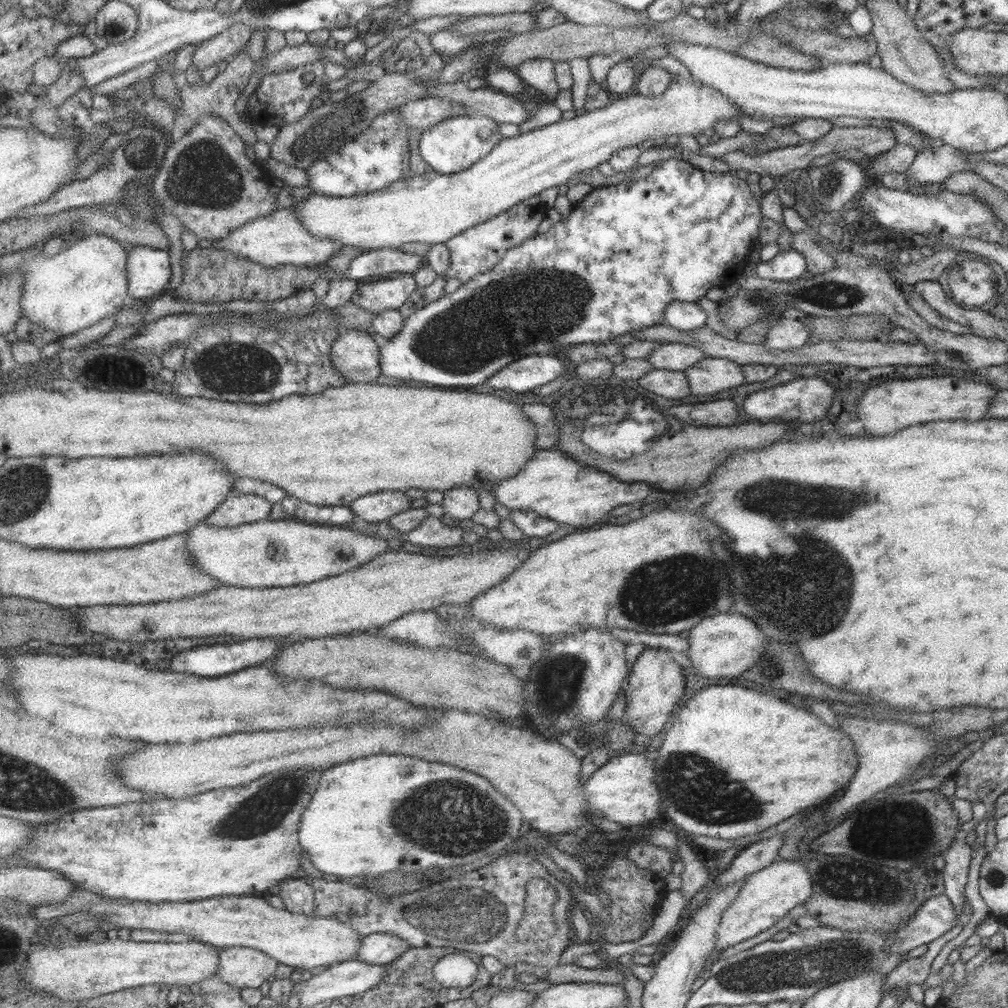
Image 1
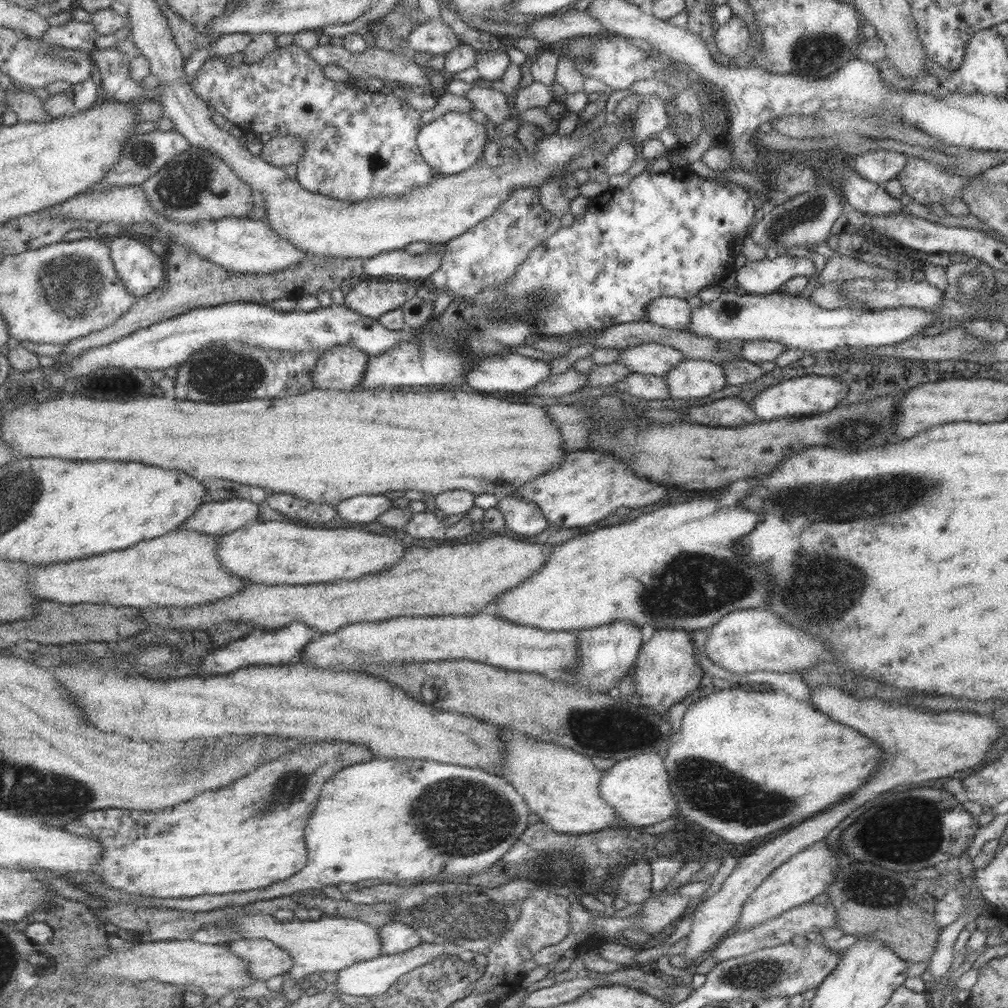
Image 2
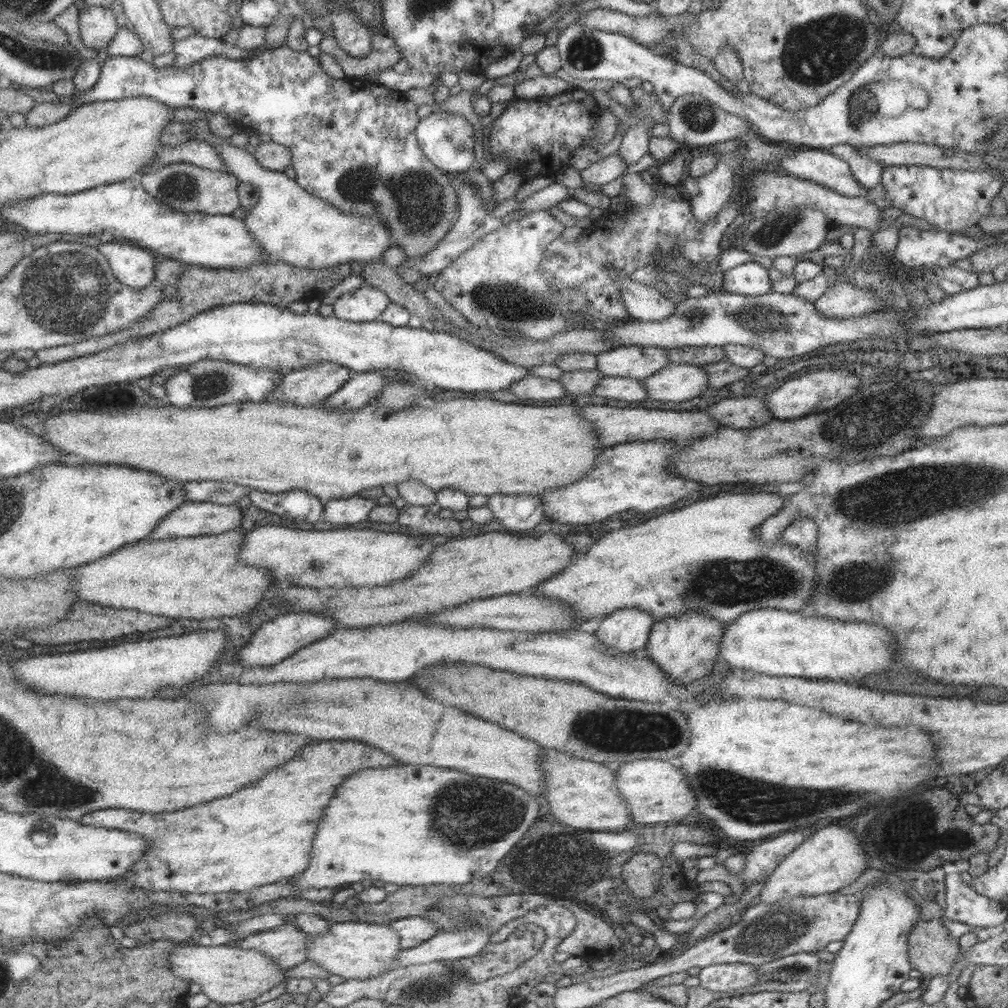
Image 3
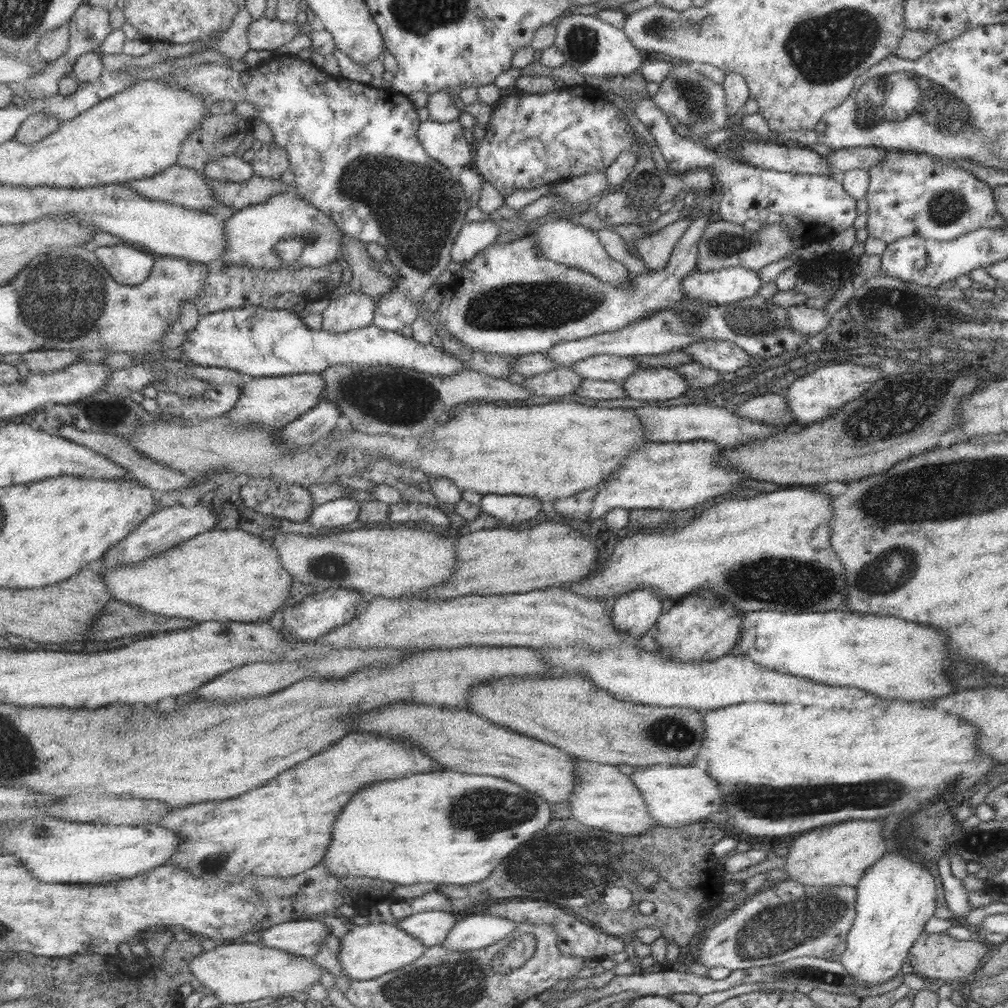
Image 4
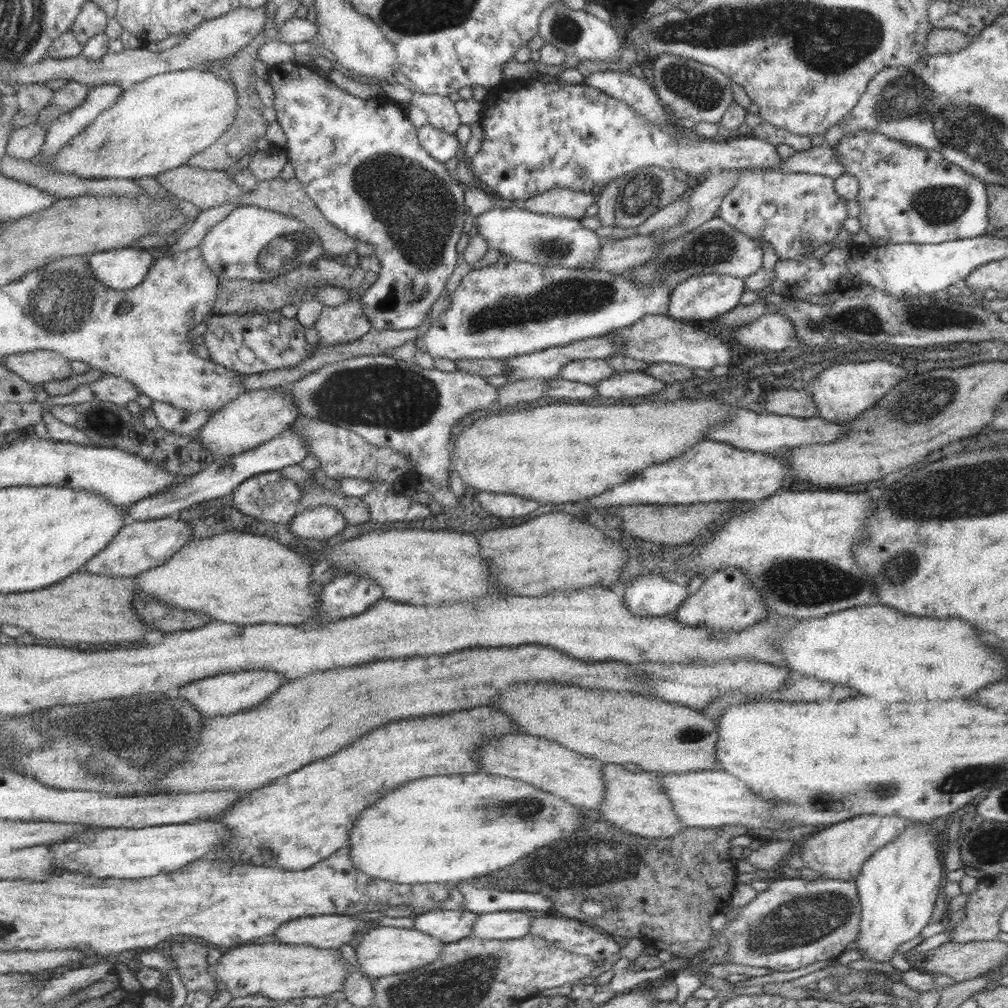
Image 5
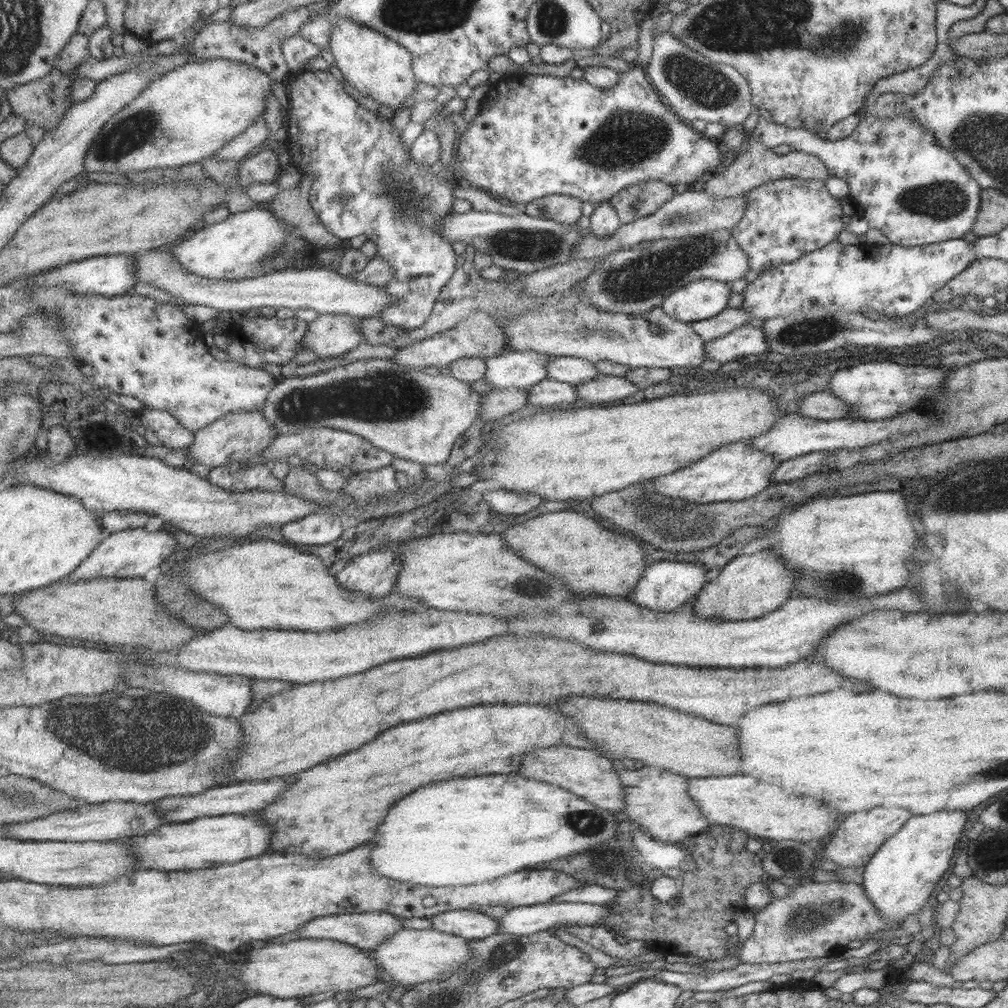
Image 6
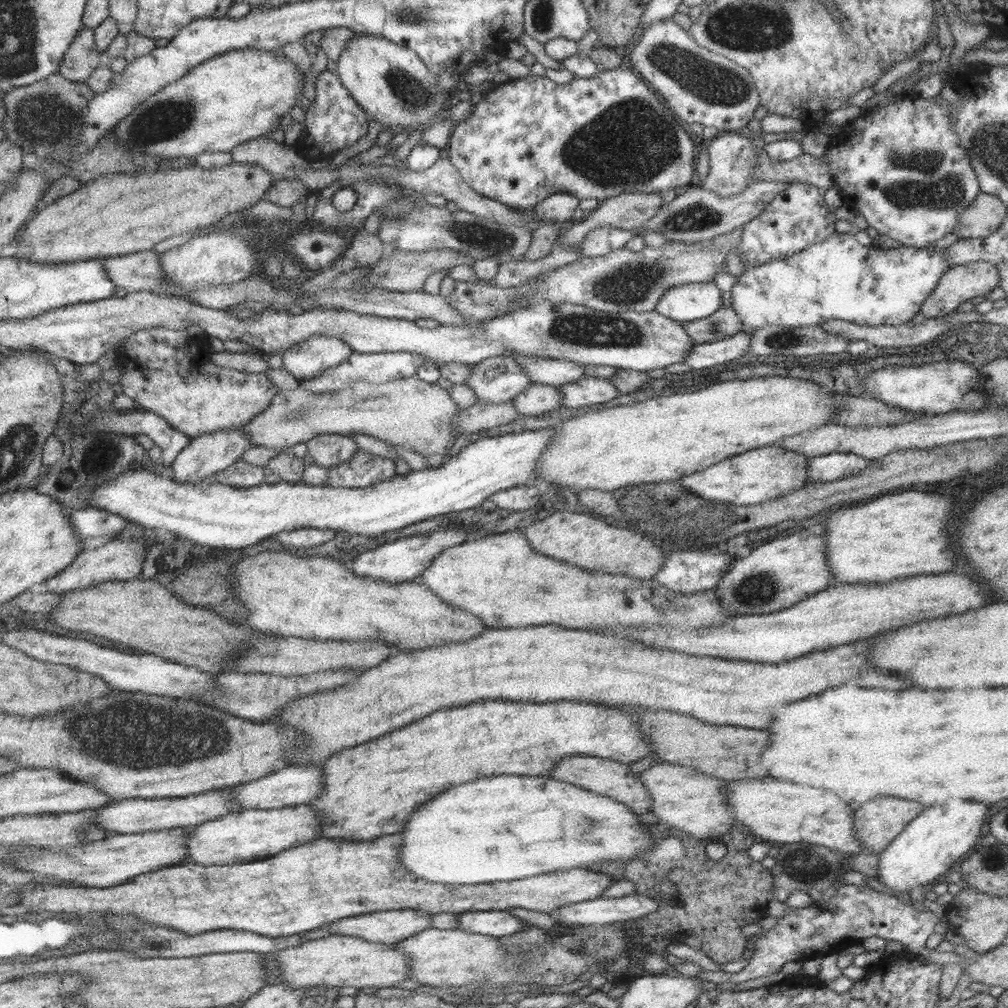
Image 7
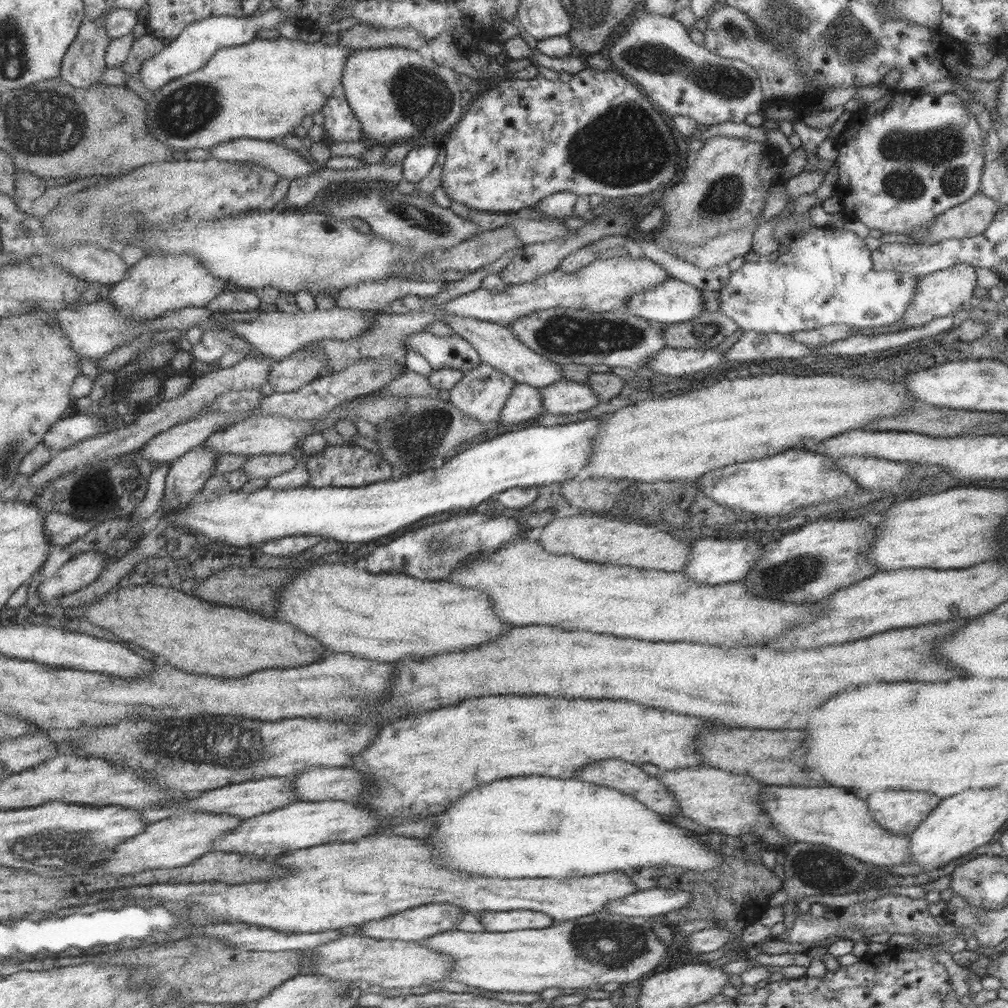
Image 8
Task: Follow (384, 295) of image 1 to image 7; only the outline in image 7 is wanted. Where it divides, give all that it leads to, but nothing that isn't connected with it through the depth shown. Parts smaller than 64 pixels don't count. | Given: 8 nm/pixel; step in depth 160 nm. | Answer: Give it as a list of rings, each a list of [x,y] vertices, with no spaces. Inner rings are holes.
[[[321,334],[294,344],[281,355],[286,371],[302,382],[343,364],[353,353],[343,339]]]

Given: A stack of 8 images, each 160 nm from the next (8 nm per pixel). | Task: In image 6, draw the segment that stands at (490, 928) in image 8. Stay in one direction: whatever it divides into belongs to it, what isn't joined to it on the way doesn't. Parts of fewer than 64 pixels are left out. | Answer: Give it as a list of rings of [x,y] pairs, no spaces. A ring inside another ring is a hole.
[[[472,909],[441,912],[440,915],[436,915],[429,920],[433,922],[430,927],[433,928],[433,930],[448,933],[451,936],[461,936],[461,938],[465,938],[465,940],[469,941],[482,940],[487,936],[492,936],[499,933],[499,930],[497,930],[497,920],[489,918],[489,916]]]

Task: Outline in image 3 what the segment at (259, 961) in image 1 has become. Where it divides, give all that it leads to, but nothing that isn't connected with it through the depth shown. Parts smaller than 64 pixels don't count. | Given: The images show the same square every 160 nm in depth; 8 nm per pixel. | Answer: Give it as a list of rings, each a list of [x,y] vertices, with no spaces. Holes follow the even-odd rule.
[[[295,922],[265,930],[241,940],[240,947],[249,951],[265,952],[281,968],[288,970],[303,964],[309,957],[309,935]]]

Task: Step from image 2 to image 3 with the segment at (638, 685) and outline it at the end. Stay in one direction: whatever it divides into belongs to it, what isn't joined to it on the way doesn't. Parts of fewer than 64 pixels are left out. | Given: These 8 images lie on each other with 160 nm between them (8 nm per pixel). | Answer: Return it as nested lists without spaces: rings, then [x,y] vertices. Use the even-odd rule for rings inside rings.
[[[695,611],[682,612],[677,616],[657,618],[652,624],[646,645],[645,654],[674,683],[690,683],[706,677],[717,660],[722,632],[726,624],[710,619],[707,615]]]

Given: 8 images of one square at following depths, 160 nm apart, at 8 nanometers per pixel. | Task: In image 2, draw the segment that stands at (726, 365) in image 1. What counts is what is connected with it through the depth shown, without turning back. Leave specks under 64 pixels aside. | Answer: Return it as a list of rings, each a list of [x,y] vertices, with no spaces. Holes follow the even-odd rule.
[[[683,359],[664,374],[670,396],[675,398],[703,398],[727,386],[719,364],[701,359]]]

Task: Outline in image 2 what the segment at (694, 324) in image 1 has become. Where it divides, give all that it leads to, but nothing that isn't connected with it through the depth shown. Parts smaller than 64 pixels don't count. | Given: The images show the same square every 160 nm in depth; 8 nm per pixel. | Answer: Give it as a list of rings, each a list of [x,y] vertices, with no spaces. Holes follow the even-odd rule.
[[[659,297],[653,299],[645,308],[645,320],[663,328],[686,330],[690,317],[689,306],[685,299]]]

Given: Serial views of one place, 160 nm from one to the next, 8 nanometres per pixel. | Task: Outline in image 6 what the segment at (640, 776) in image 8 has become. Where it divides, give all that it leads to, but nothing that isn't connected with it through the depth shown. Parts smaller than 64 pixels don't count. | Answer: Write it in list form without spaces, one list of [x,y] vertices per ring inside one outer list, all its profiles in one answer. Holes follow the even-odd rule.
[[[563,745],[536,748],[523,756],[520,766],[519,772],[515,774],[557,785],[590,802],[594,807],[612,813],[622,812],[625,808],[624,788],[618,778],[618,772],[612,761],[595,749],[587,750]]]

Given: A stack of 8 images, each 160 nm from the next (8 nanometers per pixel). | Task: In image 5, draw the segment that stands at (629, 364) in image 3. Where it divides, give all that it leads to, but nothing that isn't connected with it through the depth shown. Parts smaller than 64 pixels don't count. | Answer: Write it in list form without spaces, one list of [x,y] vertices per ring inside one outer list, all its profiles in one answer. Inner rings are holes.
[[[605,359],[572,360],[566,362],[559,371],[558,377],[563,380],[594,385],[613,373]]]

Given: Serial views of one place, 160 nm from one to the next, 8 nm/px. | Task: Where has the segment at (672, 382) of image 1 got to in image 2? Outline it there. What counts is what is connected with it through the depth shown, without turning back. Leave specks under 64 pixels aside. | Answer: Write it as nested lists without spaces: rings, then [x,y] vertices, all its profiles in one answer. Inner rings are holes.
[[[629,373],[612,385],[618,392],[630,394],[635,396],[635,398],[642,398],[643,400],[670,400],[664,376]]]

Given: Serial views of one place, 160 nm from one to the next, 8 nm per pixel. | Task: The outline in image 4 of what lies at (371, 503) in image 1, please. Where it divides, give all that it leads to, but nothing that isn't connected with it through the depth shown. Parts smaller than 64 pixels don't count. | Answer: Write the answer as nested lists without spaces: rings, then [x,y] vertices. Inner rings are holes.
[[[346,497],[319,505],[307,521],[316,528],[344,528],[347,524],[357,522],[359,516],[361,516],[361,502]]]

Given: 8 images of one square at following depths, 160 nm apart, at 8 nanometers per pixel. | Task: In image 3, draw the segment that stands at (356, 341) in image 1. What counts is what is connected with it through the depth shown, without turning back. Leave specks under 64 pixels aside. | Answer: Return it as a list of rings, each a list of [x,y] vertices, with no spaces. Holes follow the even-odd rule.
[[[332,362],[319,363],[300,371],[287,371],[267,400],[290,402],[297,406],[323,403],[349,380],[351,369]]]

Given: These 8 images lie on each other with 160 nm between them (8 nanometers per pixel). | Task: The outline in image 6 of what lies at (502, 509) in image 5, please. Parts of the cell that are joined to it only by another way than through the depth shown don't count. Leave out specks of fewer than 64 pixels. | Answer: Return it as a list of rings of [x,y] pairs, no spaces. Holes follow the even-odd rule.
[[[493,490],[485,492],[483,500],[487,502],[489,508],[499,514],[525,514],[529,510],[537,508],[543,499],[537,494],[529,492],[515,492],[515,490]]]

